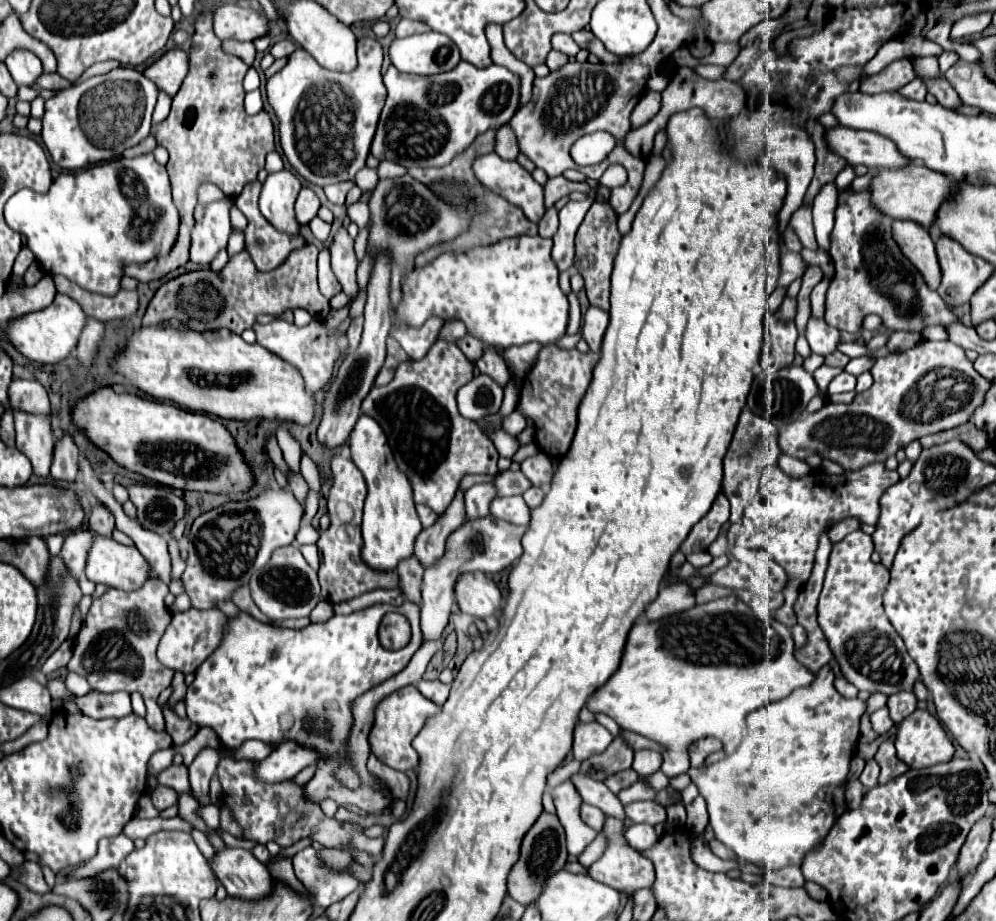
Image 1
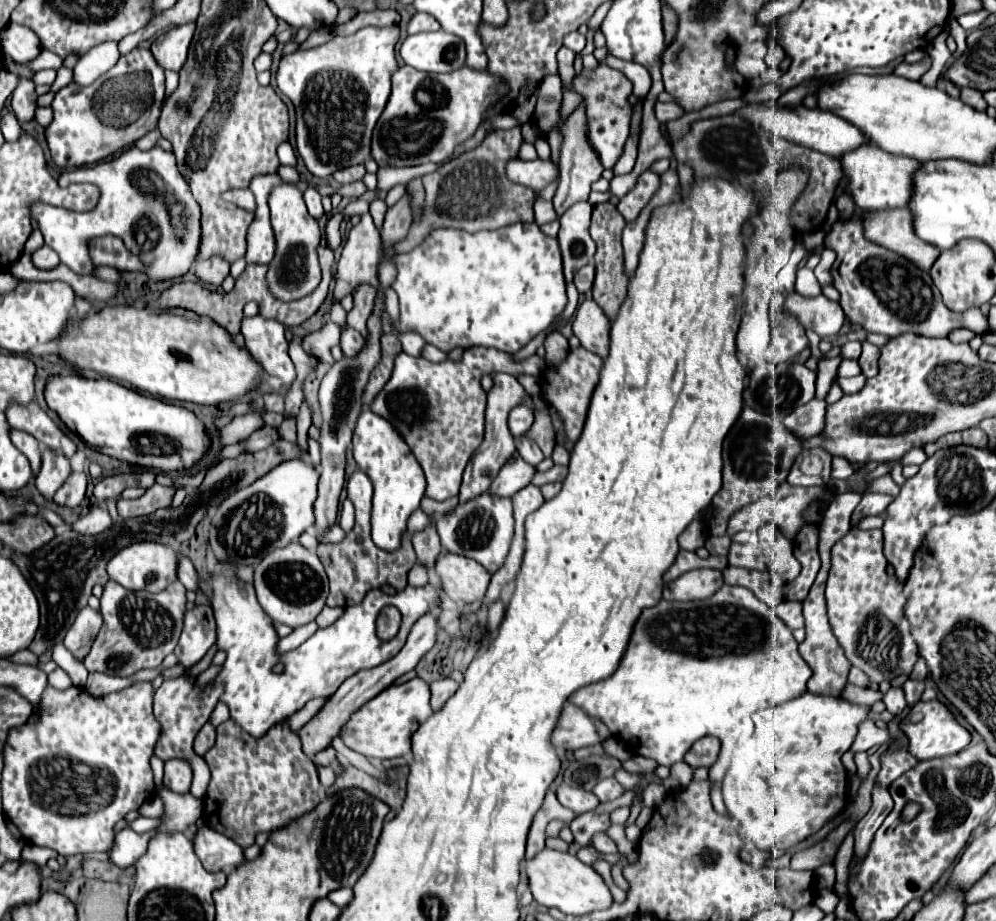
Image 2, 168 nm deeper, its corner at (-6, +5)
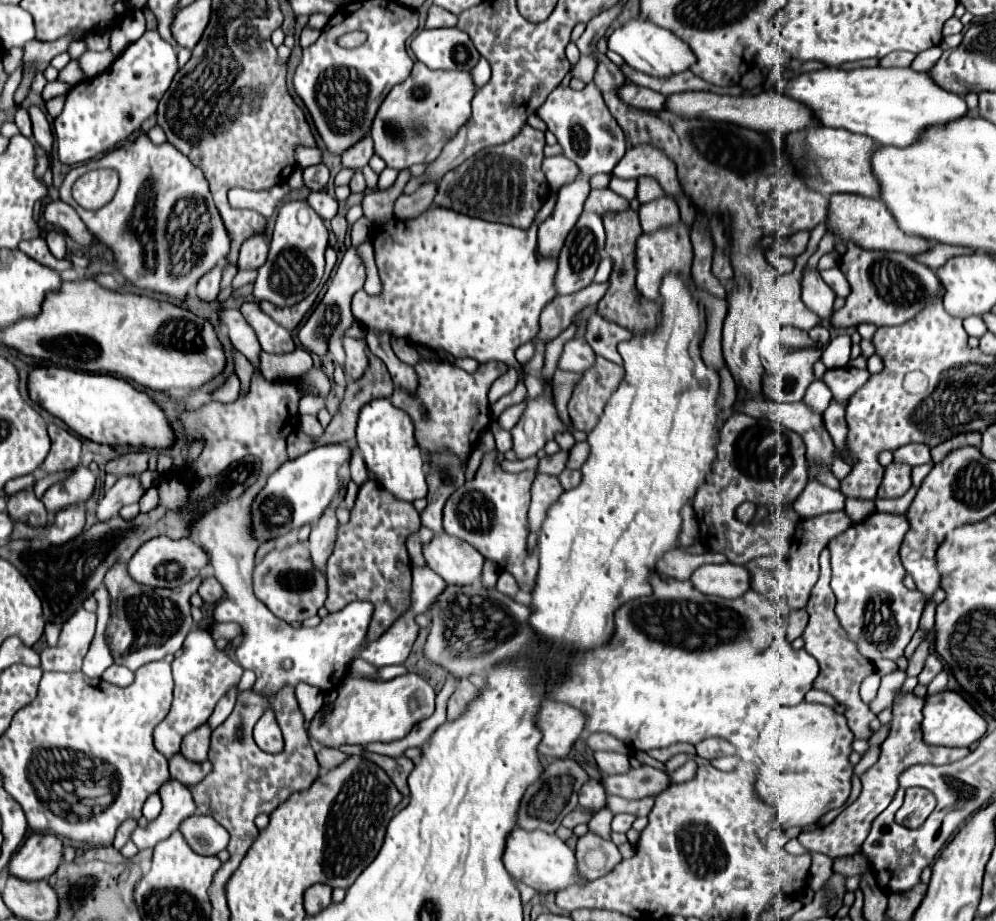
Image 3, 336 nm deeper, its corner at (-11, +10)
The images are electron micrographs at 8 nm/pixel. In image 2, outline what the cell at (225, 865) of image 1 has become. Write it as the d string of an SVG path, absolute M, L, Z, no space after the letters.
M210 826L200 828L192 842L202 866L208 872L230 872L246 862L242 846L224 834L210 830Z

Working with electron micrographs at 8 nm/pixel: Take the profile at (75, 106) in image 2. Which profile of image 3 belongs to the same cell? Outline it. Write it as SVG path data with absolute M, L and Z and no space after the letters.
M157 29L145 31L143 37L131 43L101 75L81 81L67 93L65 109L53 123L59 159L67 165L85 163L127 139L155 113L157 103L169 89L177 69L175 49L161 39Z

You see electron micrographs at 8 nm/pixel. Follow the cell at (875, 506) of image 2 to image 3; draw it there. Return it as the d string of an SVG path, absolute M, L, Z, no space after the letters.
M891 463L885 469L883 483L879 487L877 497L889 499L889 497L901 497L911 487L911 465L905 463Z

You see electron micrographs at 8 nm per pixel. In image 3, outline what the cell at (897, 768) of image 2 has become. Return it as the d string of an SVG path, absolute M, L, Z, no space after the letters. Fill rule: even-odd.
M901 689L895 693L891 729L889 729L887 739L881 743L879 761L861 775L861 783L863 783L861 795L851 805L845 805L843 811L835 817L835 821L829 823L827 827L819 827L819 829L813 829L813 831L803 831L797 839L799 839L799 843L805 849L829 855L831 859L857 853L861 849L869 829L871 829L873 819L883 809L887 809L887 805L893 801L893 795L895 795L895 789L897 789L897 779L899 779L899 775L905 769L909 769L915 763L947 765L947 763L963 759L969 753L969 749L935 747L935 745L927 745L923 741L923 731L921 731L921 721L923 721L923 713L921 711L923 711L923 705L925 705L925 699L915 697L913 693L901 693ZM829 827L833 827L833 829L829 829Z

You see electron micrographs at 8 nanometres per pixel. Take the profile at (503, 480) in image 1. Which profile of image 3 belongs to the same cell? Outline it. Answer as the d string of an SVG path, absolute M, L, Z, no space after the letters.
M587 441L575 443L575 447L569 451L569 463L567 463L567 467L569 469L579 469L587 461L587 455L589 455L589 443Z

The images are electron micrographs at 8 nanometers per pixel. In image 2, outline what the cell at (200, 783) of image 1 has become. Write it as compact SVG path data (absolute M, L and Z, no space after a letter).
M206 722L204 728L198 732L198 738L194 740L194 752L198 756L204 756L212 748L214 740L216 740L216 730L214 726L210 726L210 722Z

